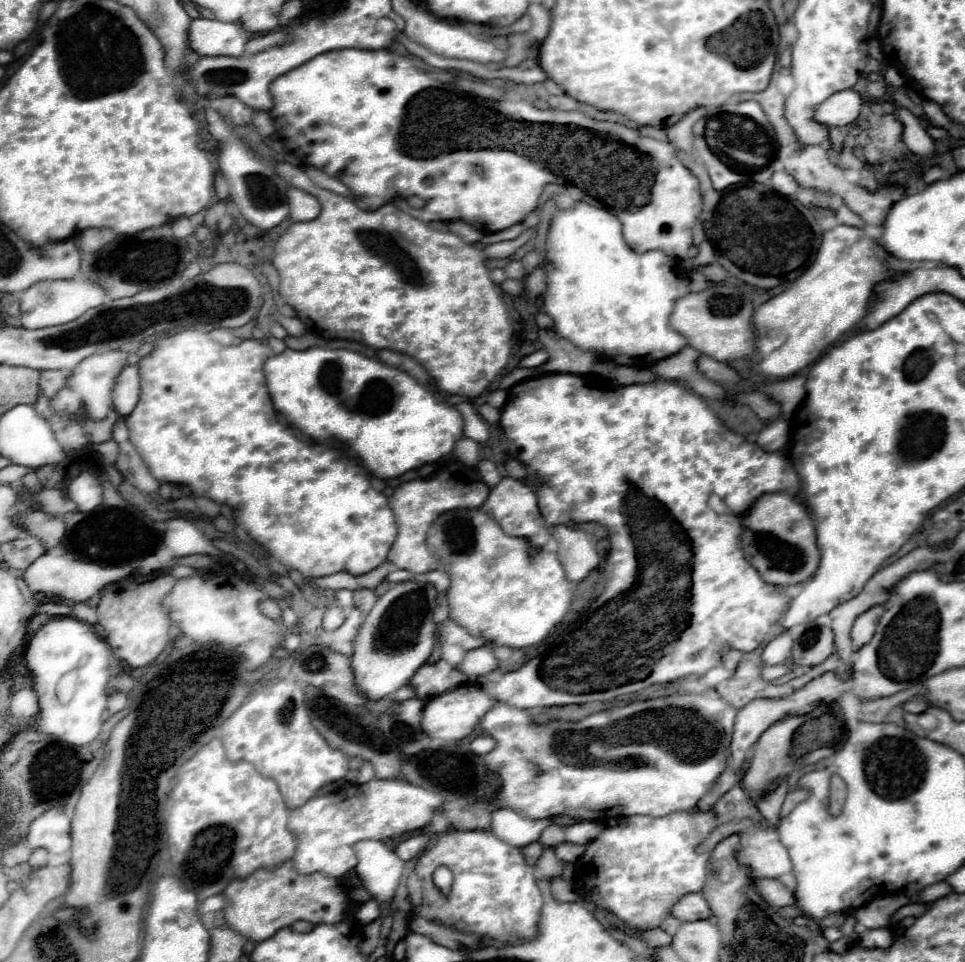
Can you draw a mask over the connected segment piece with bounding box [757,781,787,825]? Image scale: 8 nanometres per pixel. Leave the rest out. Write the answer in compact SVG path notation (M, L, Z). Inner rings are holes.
M783 781L783 783L779 783L779 787L775 791L769 791L767 795L761 795L757 799L757 807L759 807L761 815L773 825L779 821L779 811L781 811L785 795L787 795L787 783Z

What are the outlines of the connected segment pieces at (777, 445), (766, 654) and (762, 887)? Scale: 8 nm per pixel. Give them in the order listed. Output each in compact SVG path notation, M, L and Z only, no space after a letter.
M777 419L769 423L757 437L757 443L765 451L781 451L789 441L789 423L785 419Z
M783 631L781 635L773 637L773 639L765 645L765 649L763 649L763 653L761 653L761 659L763 659L765 665L783 663L783 661L789 659L791 647L793 647L793 639L791 639L791 635L789 635L787 631Z
M759 879L755 883L757 887L757 893L763 895L763 899L771 905L771 907L787 907L787 905L793 905L795 903L795 897L793 893L777 879Z

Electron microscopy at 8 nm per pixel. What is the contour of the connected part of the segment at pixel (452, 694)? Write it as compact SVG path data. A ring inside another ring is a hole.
M463 683L463 687L455 687L455 691L447 691L447 695L439 695L439 699L429 699L423 707L423 731L427 731L433 739L443 741L459 741L469 737L475 727L481 723L483 715L495 705L497 701L487 697L483 687L477 683Z

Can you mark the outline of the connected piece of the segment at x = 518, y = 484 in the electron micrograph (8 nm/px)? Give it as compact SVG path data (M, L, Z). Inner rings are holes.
M503 477L491 489L491 495L487 497L487 501L483 503L481 509L487 515L491 515L501 525L501 529L511 537L523 537L529 543L533 543L535 547L545 547L551 541L551 529L545 525L545 519L537 507L537 493L525 481L519 481L513 477Z

